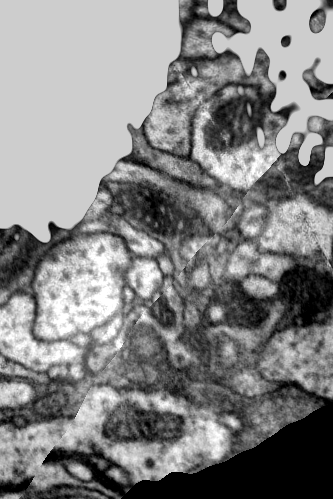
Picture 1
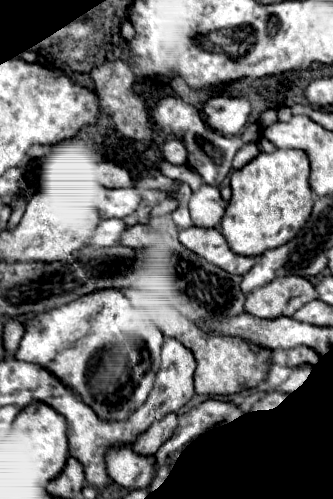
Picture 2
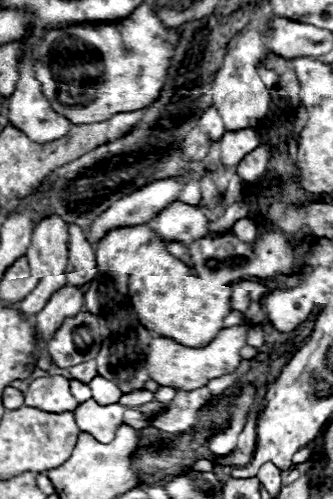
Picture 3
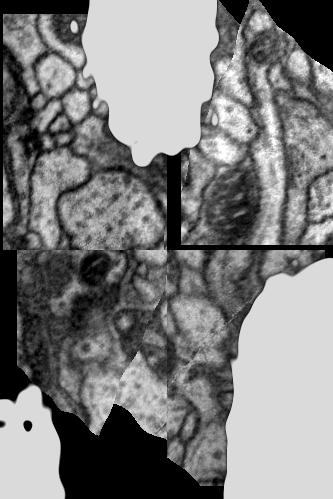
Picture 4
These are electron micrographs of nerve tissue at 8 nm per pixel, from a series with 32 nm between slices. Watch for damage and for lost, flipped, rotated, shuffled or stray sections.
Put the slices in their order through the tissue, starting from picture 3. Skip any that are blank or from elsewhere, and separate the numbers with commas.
3, 2, 1, 4

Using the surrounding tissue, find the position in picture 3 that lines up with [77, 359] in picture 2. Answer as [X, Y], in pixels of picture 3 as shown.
[108, 50]

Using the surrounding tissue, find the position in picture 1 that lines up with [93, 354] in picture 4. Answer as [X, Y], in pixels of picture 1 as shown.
[232, 354]

